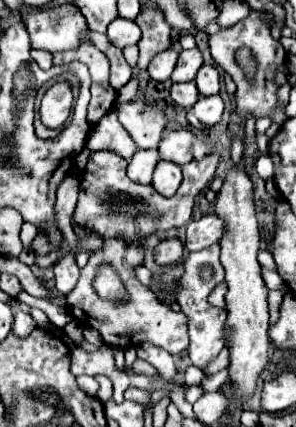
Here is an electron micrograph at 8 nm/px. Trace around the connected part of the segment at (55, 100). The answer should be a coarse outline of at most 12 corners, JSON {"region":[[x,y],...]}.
{"region":[[69,80],[55,82],[41,100],[41,122],[63,128],[71,114]]}

